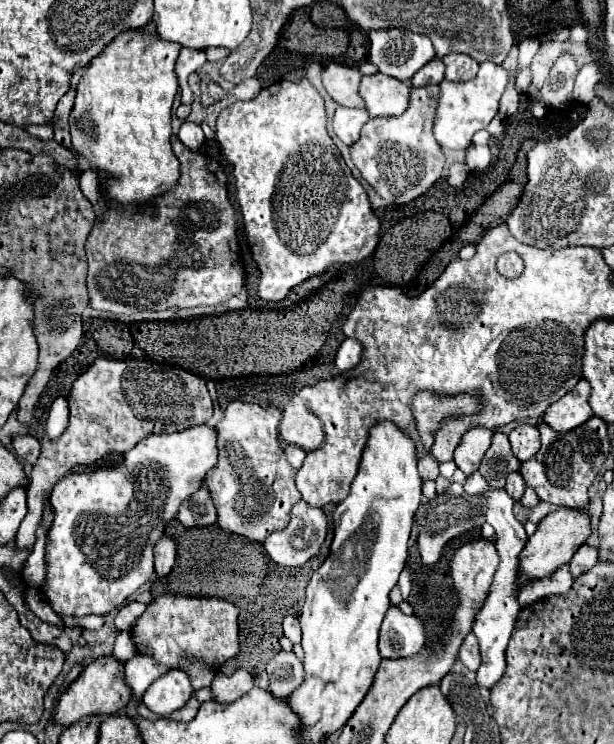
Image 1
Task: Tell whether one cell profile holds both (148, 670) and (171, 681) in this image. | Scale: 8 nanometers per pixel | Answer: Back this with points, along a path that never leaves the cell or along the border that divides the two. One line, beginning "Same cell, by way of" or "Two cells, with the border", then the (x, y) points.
Two cells, with the border (140, 699), (147, 692), (147, 689), (150, 687), (150, 684), (153, 684), (154, 680), (157, 680), (160, 676), (163, 676), (169, 669)

